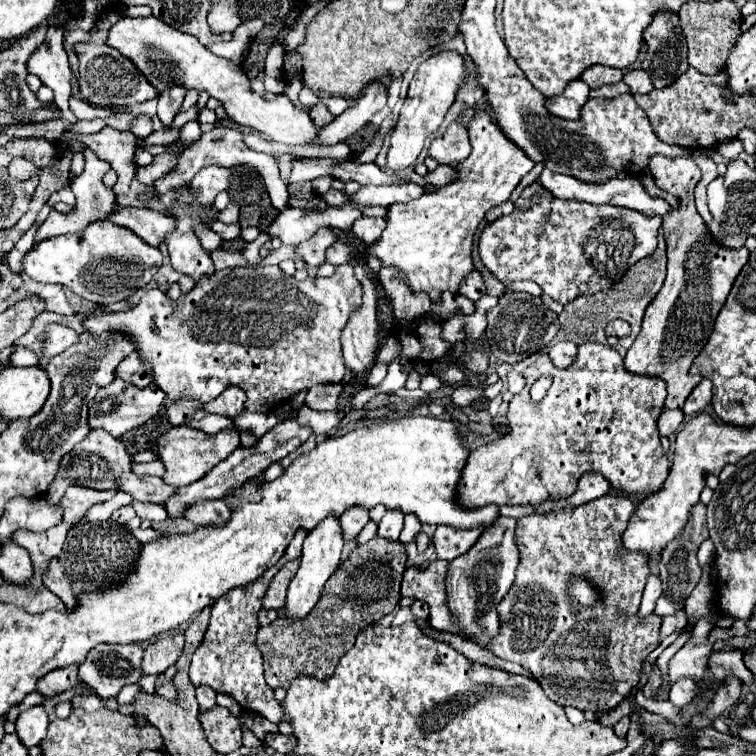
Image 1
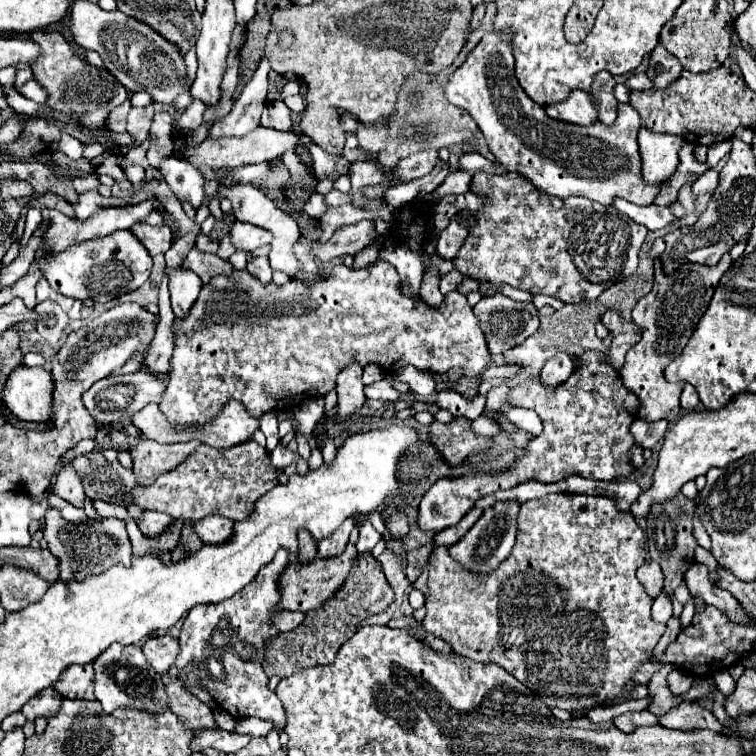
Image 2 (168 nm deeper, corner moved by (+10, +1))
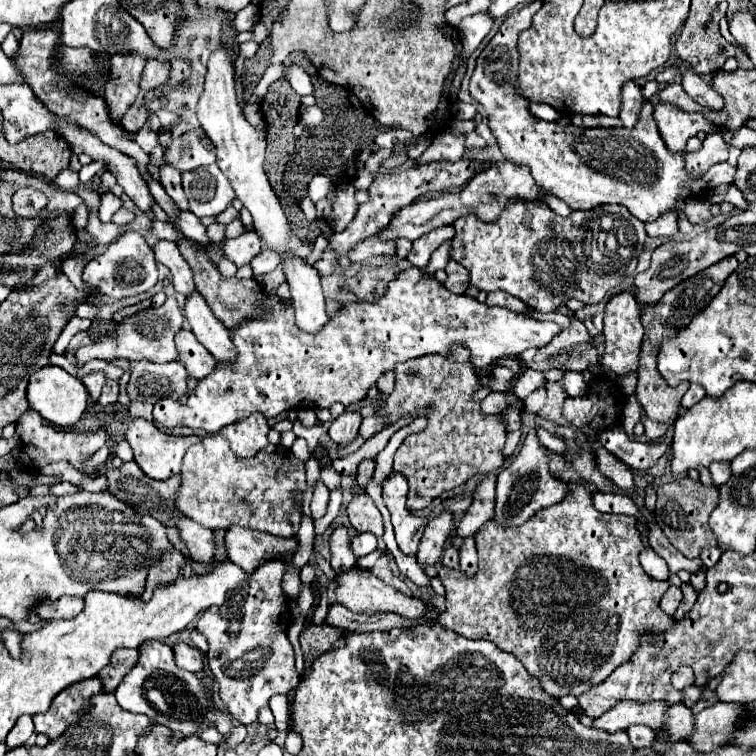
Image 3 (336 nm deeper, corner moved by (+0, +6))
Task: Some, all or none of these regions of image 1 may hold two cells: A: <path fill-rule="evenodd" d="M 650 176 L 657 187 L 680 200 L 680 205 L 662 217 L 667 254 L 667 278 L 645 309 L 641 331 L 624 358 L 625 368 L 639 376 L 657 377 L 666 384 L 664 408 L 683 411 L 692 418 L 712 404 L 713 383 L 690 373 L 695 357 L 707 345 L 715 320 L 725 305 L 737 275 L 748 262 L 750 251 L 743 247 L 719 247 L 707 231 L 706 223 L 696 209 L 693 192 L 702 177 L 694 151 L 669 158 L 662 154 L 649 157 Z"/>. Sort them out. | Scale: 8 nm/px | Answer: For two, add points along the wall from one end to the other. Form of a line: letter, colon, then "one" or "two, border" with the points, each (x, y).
A: two, border (703, 377), (686, 397), (682, 410)

